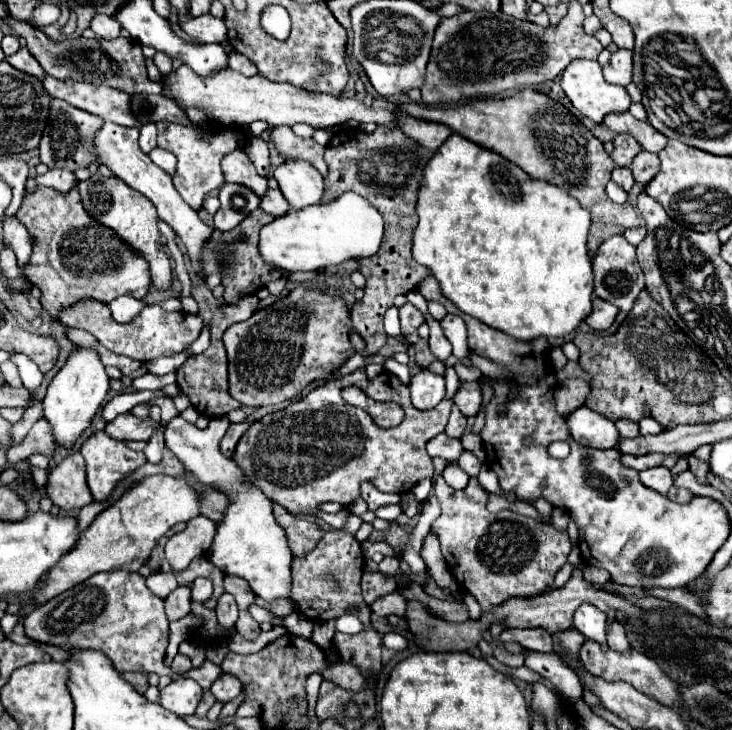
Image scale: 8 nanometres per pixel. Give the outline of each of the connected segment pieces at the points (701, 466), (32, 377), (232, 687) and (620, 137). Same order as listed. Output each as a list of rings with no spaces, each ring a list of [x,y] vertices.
[[[687,456],[687,460],[689,460],[689,466],[691,466],[691,472],[697,476],[697,480],[699,482],[707,482],[707,470],[709,470],[709,464],[705,462],[705,460],[699,460],[699,458],[695,458],[695,456]]]
[[[15,354],[13,360],[19,366],[19,372],[21,372],[21,378],[23,378],[23,386],[29,388],[29,390],[35,390],[43,382],[43,372],[37,368],[35,362],[31,362],[23,354]]]
[[[221,672],[219,674],[219,678],[213,682],[213,686],[211,686],[211,692],[215,694],[215,698],[219,700],[219,702],[229,702],[229,700],[233,700],[239,692],[241,692],[241,684],[239,684],[239,680],[235,678],[235,676],[231,676],[231,674],[225,674],[225,672]]]
[[[617,134],[613,138],[613,152],[611,152],[611,160],[615,162],[615,166],[629,166],[631,160],[637,156],[637,152],[641,150],[641,146],[627,134]]]

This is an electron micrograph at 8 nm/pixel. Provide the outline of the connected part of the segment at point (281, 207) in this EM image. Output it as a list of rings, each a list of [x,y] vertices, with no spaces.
[[[269,190],[261,200],[261,210],[265,210],[267,214],[273,214],[273,216],[283,216],[289,212],[289,204],[279,190]]]

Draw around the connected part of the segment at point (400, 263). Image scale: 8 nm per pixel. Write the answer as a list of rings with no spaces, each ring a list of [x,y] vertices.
[[[383,126],[375,128],[375,132],[371,134],[365,134],[363,130],[333,134],[325,150],[329,174],[325,176],[325,192],[321,202],[331,202],[331,198],[339,196],[341,192],[353,190],[369,200],[385,218],[385,236],[379,252],[371,258],[357,260],[359,272],[367,280],[363,300],[351,308],[353,328],[365,340],[365,350],[361,352],[361,356],[373,356],[383,348],[383,314],[389,306],[393,306],[395,296],[407,294],[429,274],[427,268],[415,264],[411,256],[411,238],[415,230],[417,190],[423,178],[423,168],[427,160],[431,160],[431,156],[431,150],[419,146],[401,130],[391,130]]]

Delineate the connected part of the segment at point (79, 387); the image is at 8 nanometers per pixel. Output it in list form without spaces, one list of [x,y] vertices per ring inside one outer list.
[[[77,348],[67,364],[57,372],[53,382],[47,388],[47,396],[43,400],[43,418],[53,428],[53,440],[57,446],[73,448],[81,434],[93,424],[105,396],[109,392],[109,376],[105,374],[105,366],[93,350]]]

